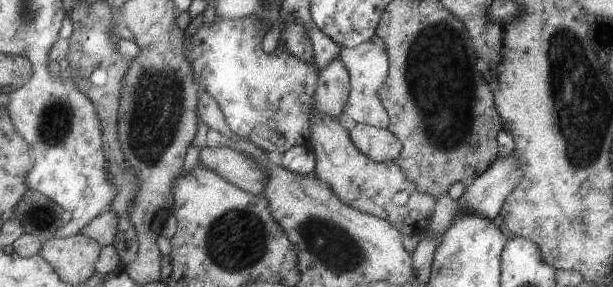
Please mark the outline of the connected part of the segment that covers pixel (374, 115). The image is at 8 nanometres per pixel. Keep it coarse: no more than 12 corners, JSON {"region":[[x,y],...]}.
{"region":[[374,35],[342,48],[350,86],[342,113],[386,129],[379,97],[388,76],[384,42]]}

